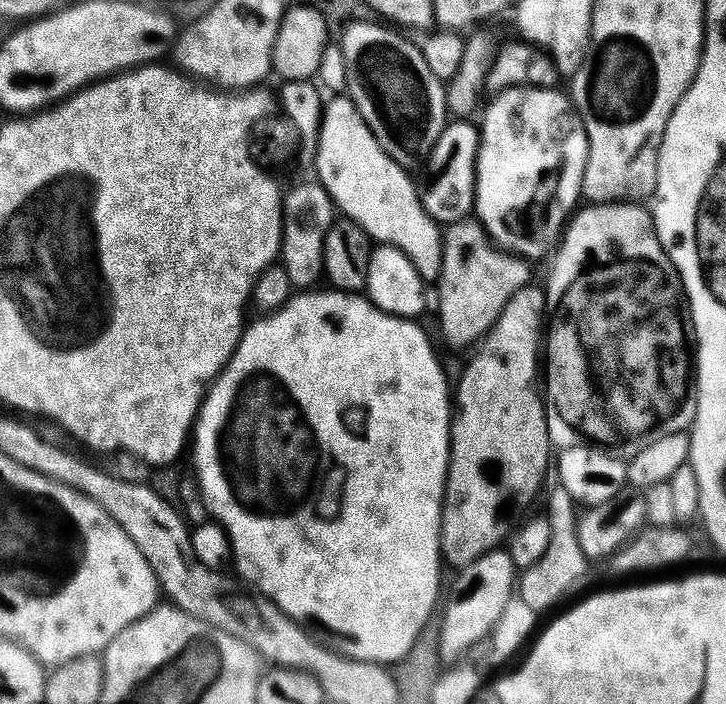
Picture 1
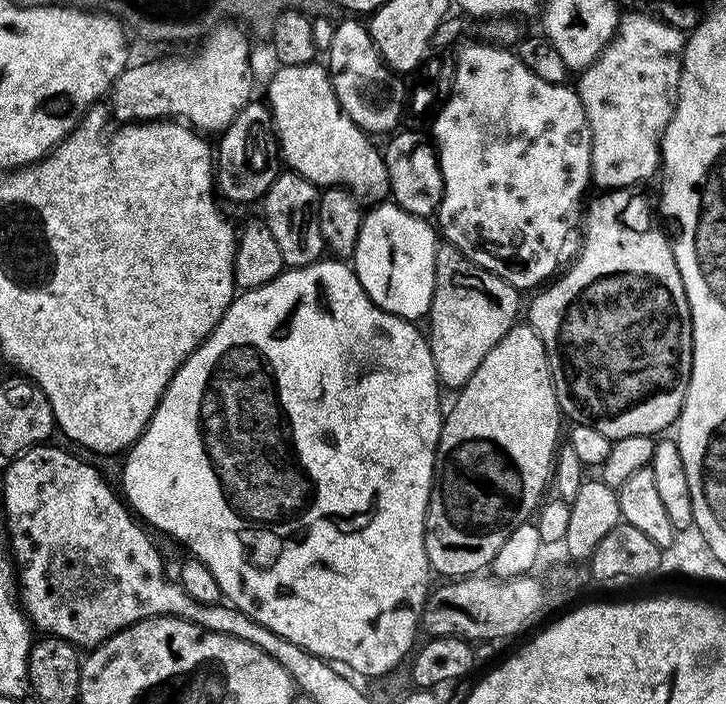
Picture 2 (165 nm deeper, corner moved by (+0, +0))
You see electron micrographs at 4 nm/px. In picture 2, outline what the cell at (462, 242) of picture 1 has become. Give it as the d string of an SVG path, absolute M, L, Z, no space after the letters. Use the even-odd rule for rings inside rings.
M444 242L437 247L436 261L434 262L434 294L432 295L432 305L428 311L426 323L432 329L426 332L426 343L430 346L430 354L434 358L434 370L436 371L437 378L440 379L441 385L445 389L452 388L451 390L459 390L464 387L464 384L470 378L470 374L474 374L474 370L478 370L478 366L482 366L482 358L486 358L486 354L490 354L490 350L494 350L494 346L498 346L498 342L503 336L518 323L519 314L522 312L522 304L520 308L521 293L512 284L507 284L502 278L498 278L493 272L488 272L482 266L478 266L474 262L470 262L470 258L466 258L459 252L452 244Z

